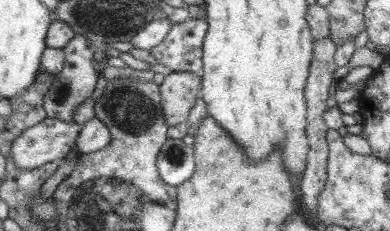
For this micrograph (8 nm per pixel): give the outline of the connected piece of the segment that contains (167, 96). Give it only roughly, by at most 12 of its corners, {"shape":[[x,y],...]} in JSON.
{"shape":[[166,73],[160,106],[167,125],[187,123],[201,77]]}

